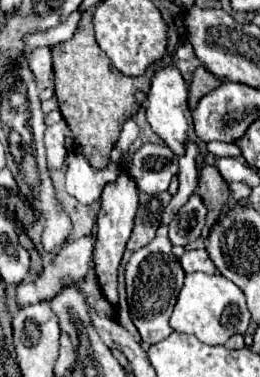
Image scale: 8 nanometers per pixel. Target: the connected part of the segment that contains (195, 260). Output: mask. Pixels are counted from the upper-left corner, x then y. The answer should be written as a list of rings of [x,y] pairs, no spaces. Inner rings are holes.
[[[199,248],[199,250],[187,250],[181,258],[181,266],[183,270],[189,274],[189,272],[205,272],[205,274],[215,274],[215,266],[213,266],[213,260],[209,258],[207,250],[205,248]]]

